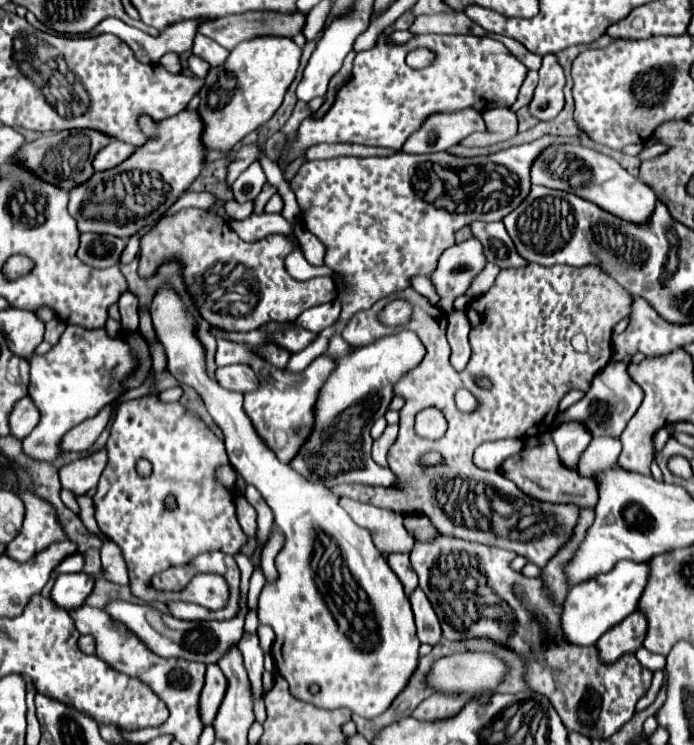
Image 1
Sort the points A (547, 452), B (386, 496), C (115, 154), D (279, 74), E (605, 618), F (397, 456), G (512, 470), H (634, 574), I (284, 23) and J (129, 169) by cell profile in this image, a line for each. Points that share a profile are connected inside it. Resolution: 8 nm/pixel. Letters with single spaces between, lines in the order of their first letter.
A G
B F
C
D
E H
I
J

